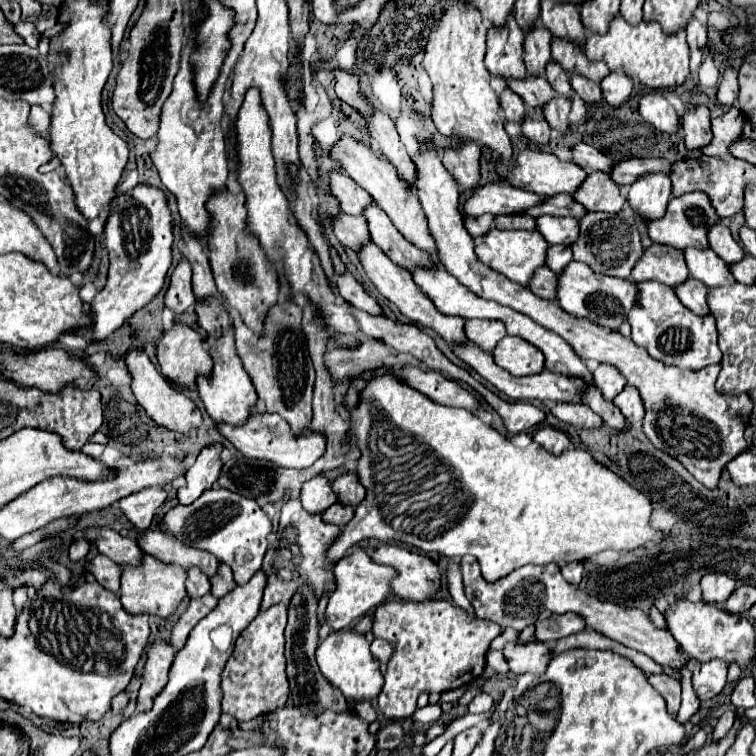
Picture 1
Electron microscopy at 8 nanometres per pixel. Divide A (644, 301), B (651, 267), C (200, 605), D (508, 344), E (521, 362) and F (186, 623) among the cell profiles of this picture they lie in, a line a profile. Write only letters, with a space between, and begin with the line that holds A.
A
B
C F
D E

